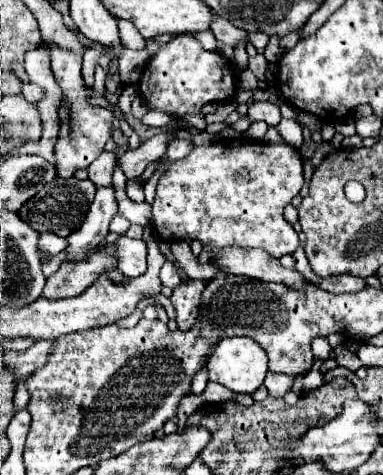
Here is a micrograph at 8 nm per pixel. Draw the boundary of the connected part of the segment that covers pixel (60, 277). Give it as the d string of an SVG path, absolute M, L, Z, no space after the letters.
M106 244L102 252L90 252L86 260L78 264L64 262L56 274L52 274L46 280L44 294L46 298L70 298L78 296L84 288L88 288L92 282L96 282L98 276L104 272L118 268L116 262L116 246Z

